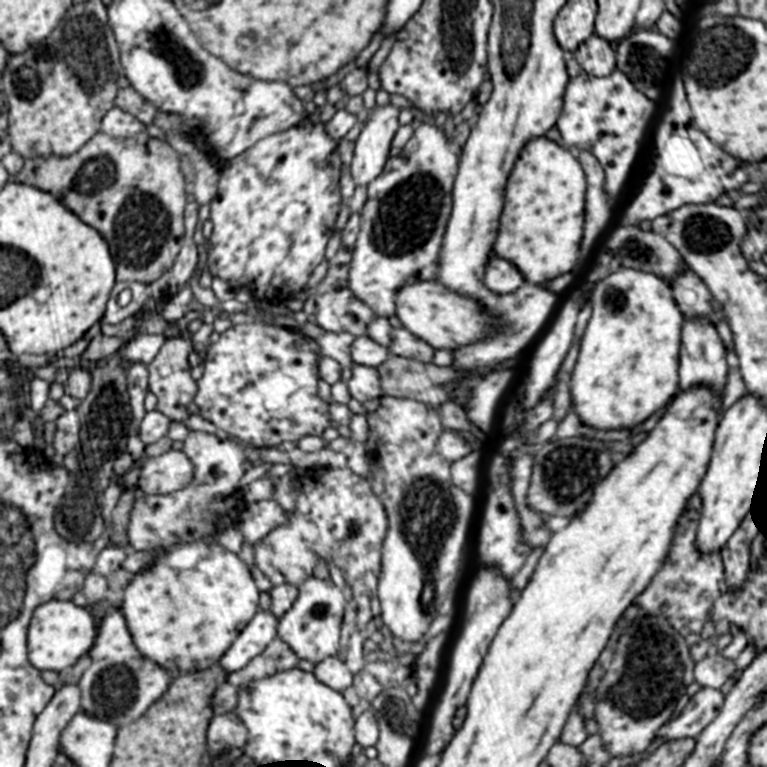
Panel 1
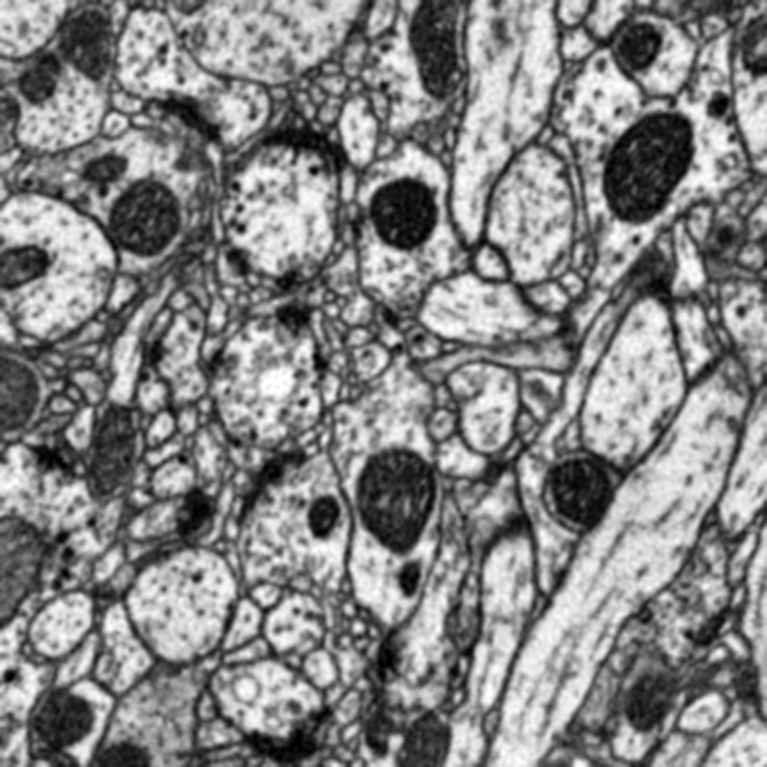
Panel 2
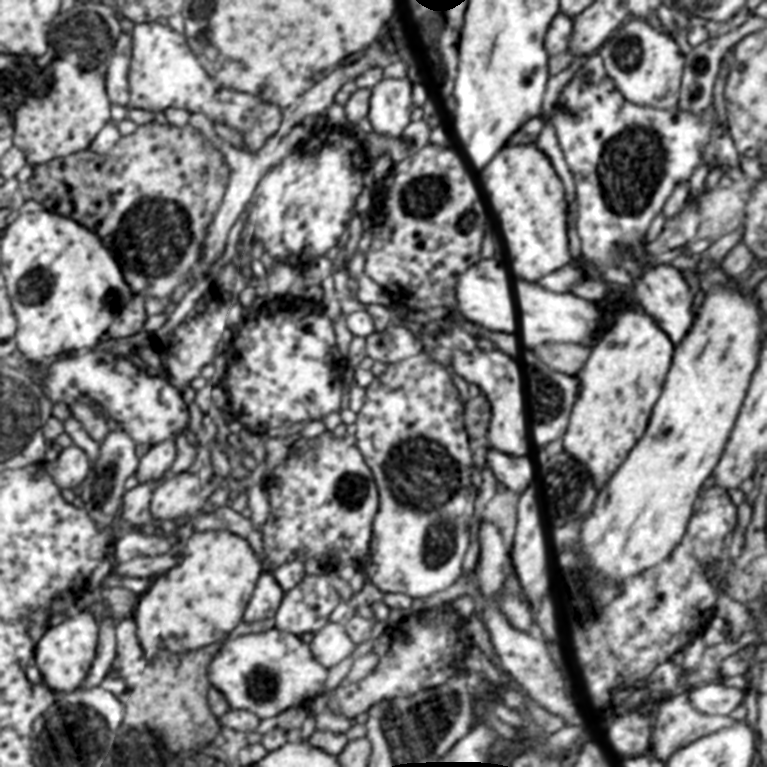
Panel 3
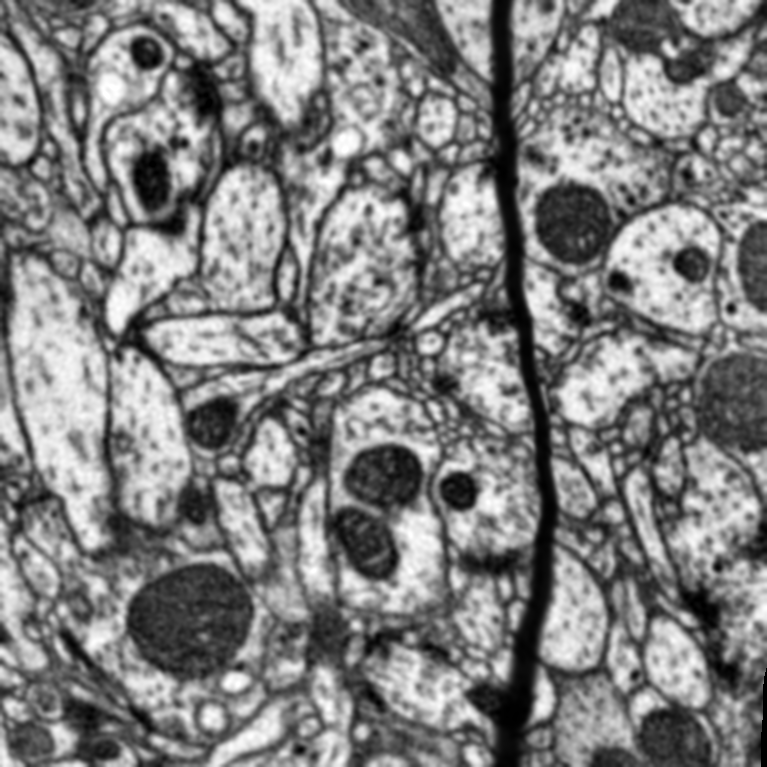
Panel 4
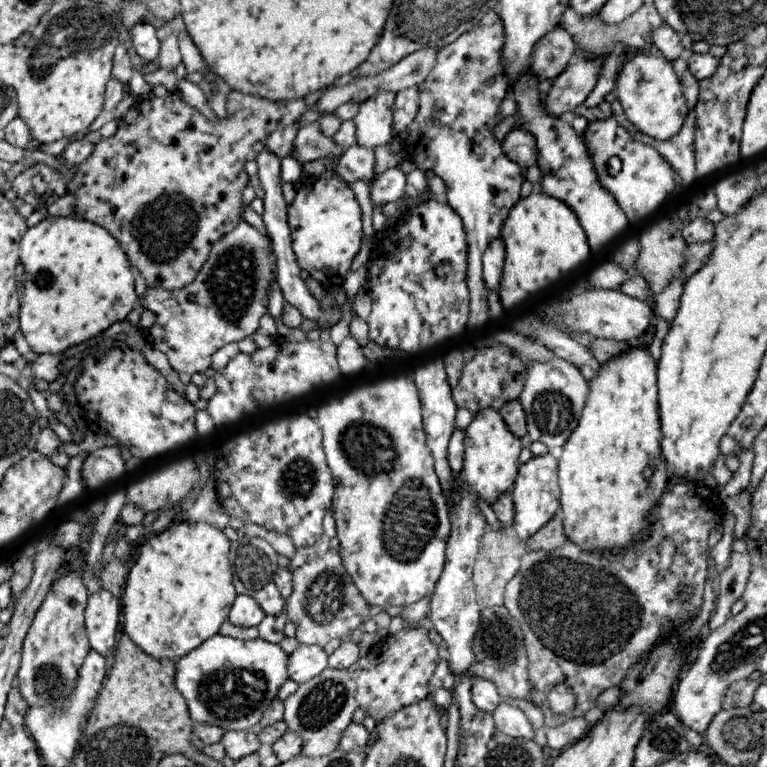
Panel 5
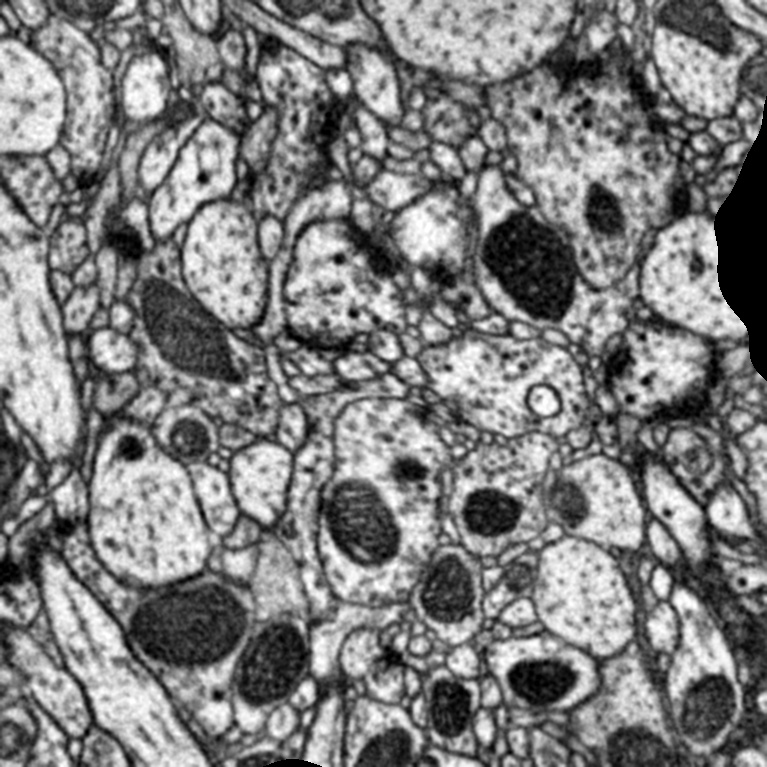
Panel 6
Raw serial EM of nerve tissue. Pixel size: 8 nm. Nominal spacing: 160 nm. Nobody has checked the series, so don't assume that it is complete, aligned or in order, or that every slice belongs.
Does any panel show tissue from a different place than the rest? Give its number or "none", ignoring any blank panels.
none

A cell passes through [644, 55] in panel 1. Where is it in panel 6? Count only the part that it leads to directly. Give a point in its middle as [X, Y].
[146, 88]

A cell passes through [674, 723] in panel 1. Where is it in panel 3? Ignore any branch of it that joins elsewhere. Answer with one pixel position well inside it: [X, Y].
[713, 699]

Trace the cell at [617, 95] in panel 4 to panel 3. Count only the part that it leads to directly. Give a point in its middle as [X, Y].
[118, 78]

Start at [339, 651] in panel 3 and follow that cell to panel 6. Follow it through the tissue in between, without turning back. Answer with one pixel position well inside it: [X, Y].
[462, 659]

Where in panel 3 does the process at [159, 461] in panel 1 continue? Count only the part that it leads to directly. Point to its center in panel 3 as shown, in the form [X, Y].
[181, 497]

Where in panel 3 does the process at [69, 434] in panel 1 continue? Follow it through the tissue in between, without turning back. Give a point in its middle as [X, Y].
[72, 468]

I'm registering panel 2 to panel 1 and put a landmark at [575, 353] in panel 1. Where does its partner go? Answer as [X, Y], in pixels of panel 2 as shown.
[590, 362]

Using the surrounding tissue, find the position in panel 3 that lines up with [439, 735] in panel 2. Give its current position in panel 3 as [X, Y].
[453, 708]

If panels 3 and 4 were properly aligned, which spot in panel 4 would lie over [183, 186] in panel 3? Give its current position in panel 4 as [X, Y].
[555, 176]

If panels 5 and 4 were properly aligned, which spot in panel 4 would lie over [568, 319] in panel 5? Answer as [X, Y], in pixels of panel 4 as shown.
[192, 354]

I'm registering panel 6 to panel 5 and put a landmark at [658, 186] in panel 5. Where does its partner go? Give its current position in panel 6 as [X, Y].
[130, 168]

